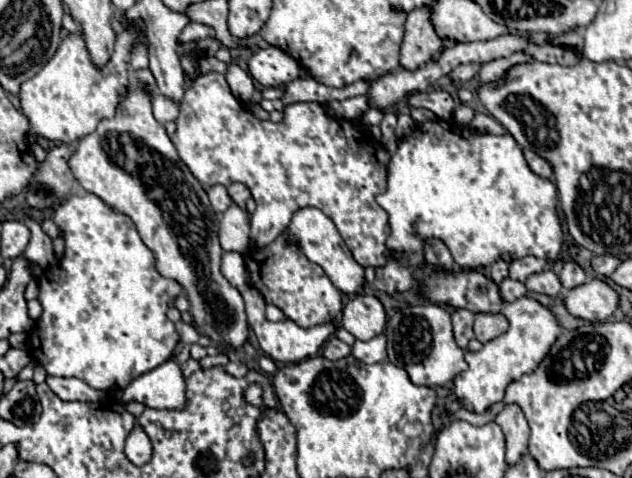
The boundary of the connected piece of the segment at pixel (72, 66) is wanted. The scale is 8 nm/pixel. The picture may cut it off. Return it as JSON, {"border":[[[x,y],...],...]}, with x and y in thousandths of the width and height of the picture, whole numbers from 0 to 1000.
{"border":[[[204,61],[185,69],[185,94],[176,128],[169,136],[185,136],[185,157],[172,149],[157,149],[138,111],[134,86],[128,73],[116,69],[103,77],[87,111],[87,119],[46,169],[33,178],[30,211],[33,232],[46,249],[46,278],[52,287],[68,287],[90,299],[119,299],[134,282],[147,278],[157,249],[179,245],[188,207],[201,190],[201,115],[207,94],[217,86],[217,73]]]}

